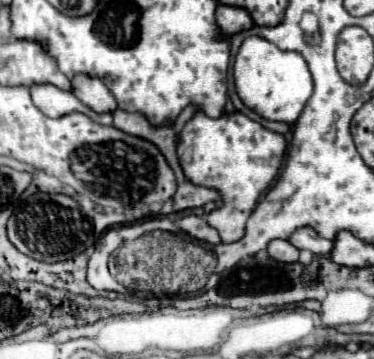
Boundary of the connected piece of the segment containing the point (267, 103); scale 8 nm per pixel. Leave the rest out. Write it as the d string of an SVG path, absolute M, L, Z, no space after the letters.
M247 37L239 47L233 65L235 87L241 101L269 121L285 121L293 125L305 107L305 101L311 97L313 79L307 69L305 59L295 51L281 51L271 41L261 37Z

